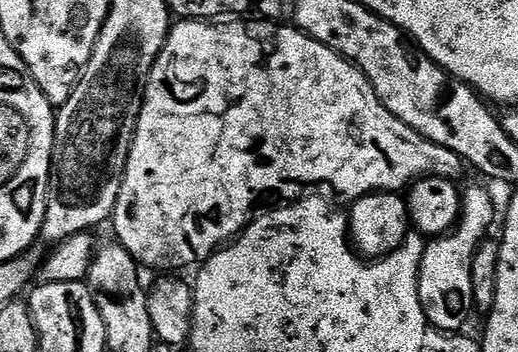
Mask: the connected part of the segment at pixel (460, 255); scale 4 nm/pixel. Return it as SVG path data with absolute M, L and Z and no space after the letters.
M474 185L464 189L462 194L462 214L458 224L450 233L433 238L427 244L418 276L418 294L425 317L429 319L430 325L449 333L461 332L461 328L474 313L472 265L496 215L492 197L484 188Z

